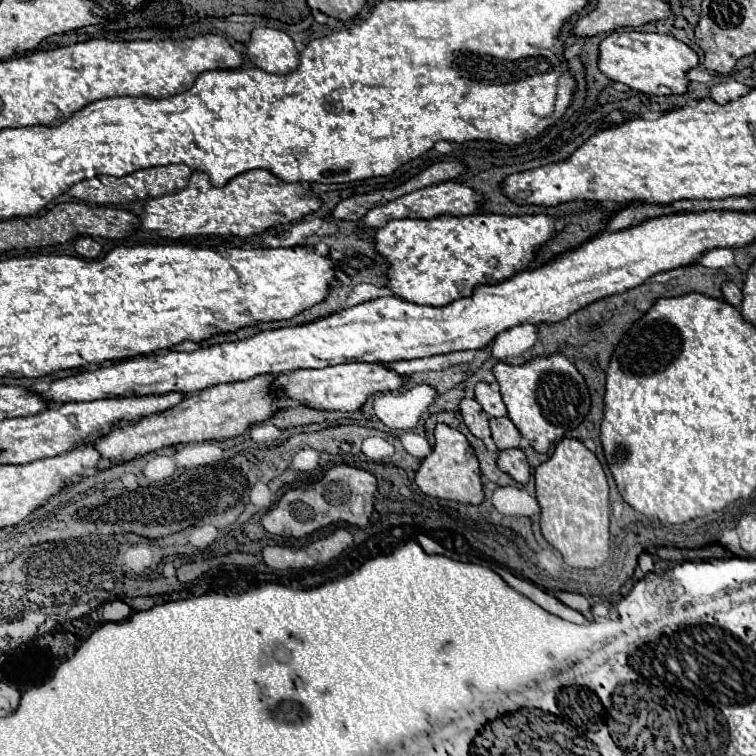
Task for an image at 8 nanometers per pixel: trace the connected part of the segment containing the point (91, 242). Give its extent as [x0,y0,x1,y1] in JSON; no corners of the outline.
[74,236,102,258]

